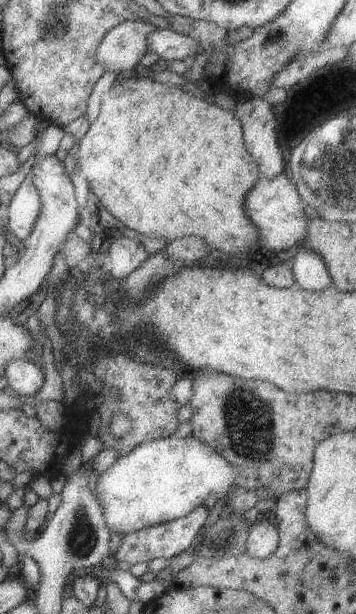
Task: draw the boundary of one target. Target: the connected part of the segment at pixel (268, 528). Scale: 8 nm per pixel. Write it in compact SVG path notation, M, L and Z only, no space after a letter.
M265 514L257 517L257 521L249 524L245 538L246 552L252 558L269 557L278 544L278 529L273 519Z

